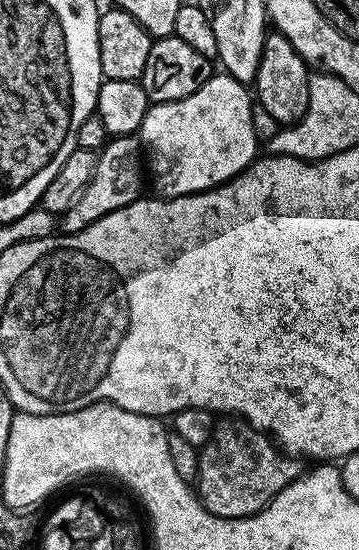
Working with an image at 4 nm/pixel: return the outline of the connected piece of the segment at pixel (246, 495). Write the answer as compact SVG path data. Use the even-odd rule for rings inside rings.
M234 416L216 421L213 436L199 450L197 497L218 518L248 518L264 510L293 480L301 476L300 459L283 453L272 439Z

